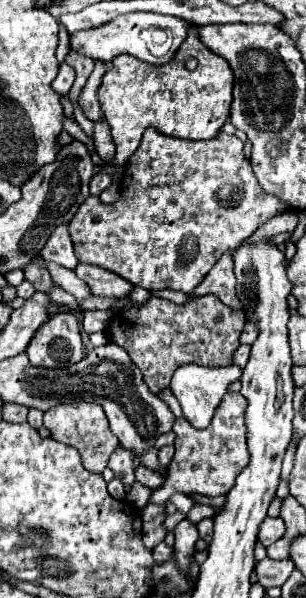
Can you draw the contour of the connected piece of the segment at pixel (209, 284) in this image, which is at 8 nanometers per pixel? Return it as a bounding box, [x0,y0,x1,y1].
[192,253,242,309]

